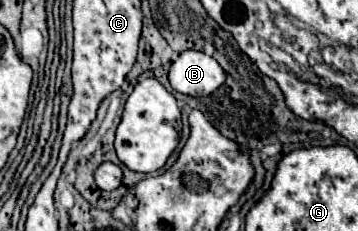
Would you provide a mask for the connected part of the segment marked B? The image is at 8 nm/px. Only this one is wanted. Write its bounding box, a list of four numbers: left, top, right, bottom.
[169,51,225,97]

